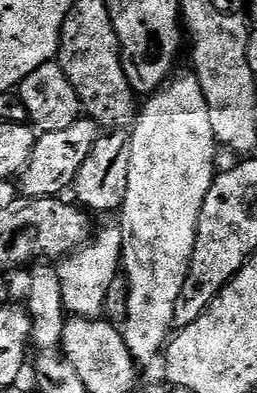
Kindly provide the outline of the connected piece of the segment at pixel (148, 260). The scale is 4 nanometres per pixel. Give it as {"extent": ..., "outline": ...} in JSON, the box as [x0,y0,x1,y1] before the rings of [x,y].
{"extent":[118,74,218,366],"outline":[[[194,74],[187,75],[180,77],[177,75],[175,78],[169,79],[164,87],[159,88],[157,92],[151,93],[145,99],[148,100],[145,104],[143,101],[142,107],[139,109],[138,115],[130,129],[130,178],[126,178],[124,207],[119,209],[118,212],[118,217],[120,216],[118,227],[122,234],[122,275],[128,280],[128,305],[126,306],[126,318],[122,325],[122,331],[126,342],[126,350],[130,350],[130,354],[135,358],[137,365],[140,366],[150,363],[155,356],[157,359],[163,353],[170,339],[170,333],[174,328],[174,310],[176,309],[178,298],[182,294],[182,286],[186,286],[186,278],[188,277],[190,262],[194,254],[194,242],[196,241],[196,231],[198,230],[198,222],[202,214],[202,202],[206,202],[206,194],[210,190],[213,180],[218,175],[218,167],[216,168],[218,145],[214,134],[214,126],[210,126],[210,110],[206,106],[206,98],[202,94],[202,86],[198,86],[198,78]]]}

